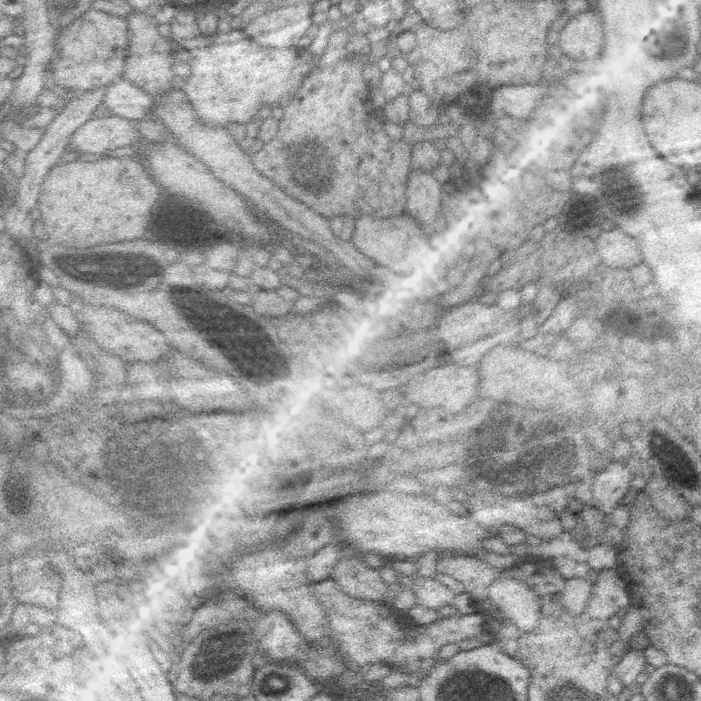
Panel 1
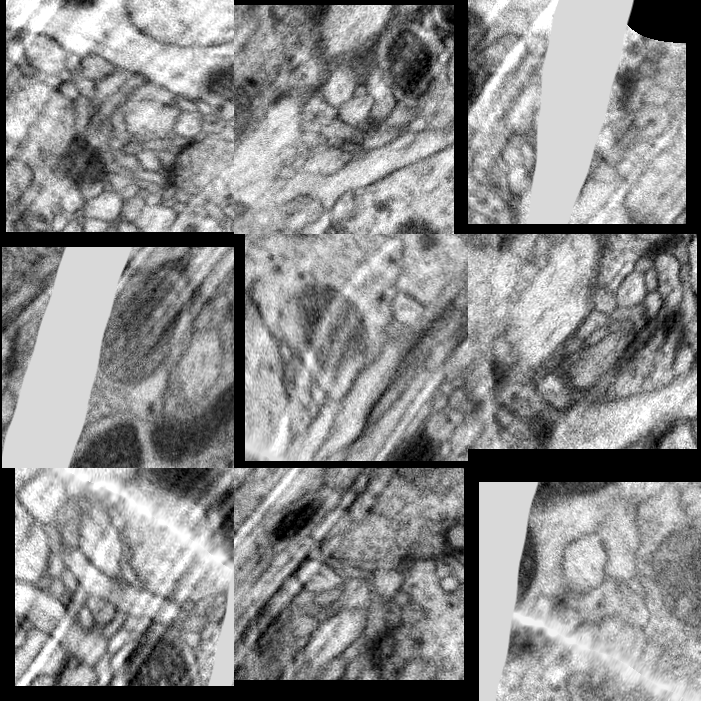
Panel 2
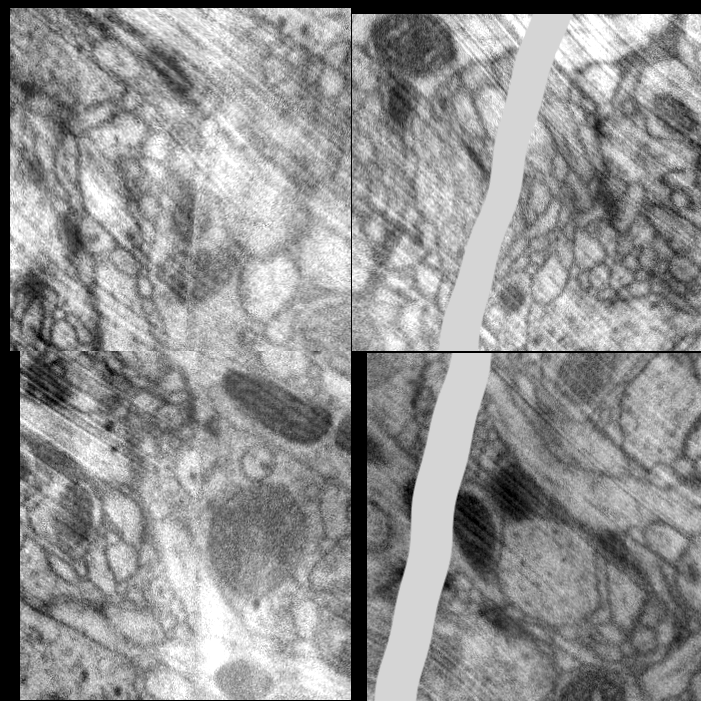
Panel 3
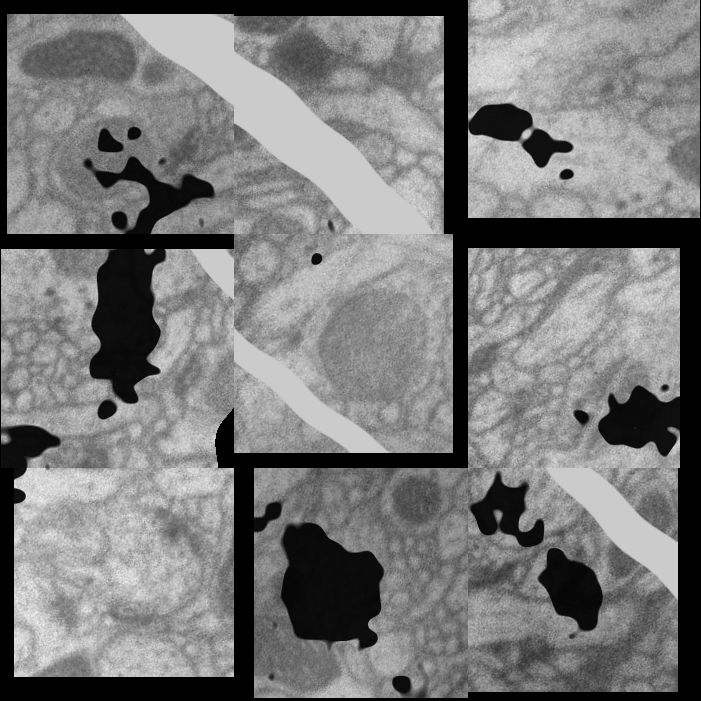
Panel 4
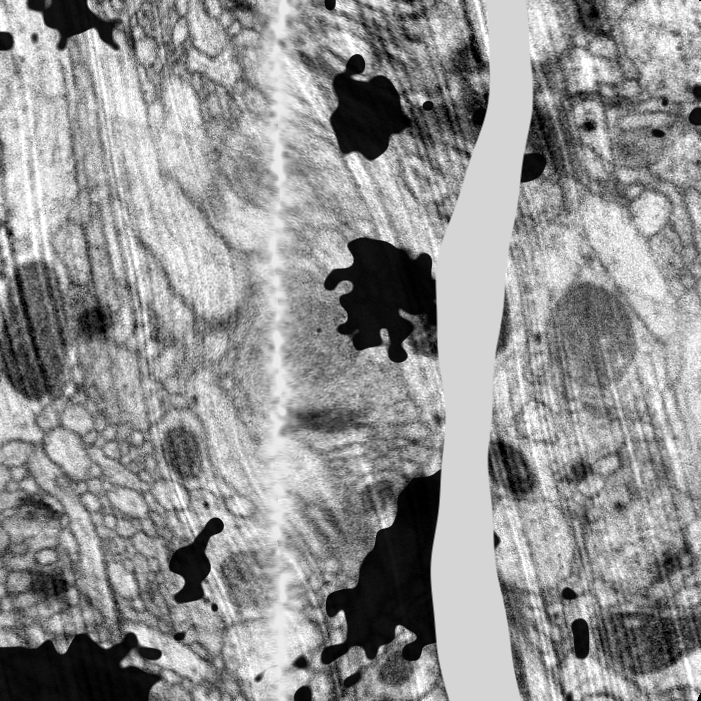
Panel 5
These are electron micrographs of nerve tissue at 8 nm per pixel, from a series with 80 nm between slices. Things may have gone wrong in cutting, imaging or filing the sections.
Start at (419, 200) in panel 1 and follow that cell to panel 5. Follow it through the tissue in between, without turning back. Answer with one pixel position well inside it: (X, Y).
(170, 495)

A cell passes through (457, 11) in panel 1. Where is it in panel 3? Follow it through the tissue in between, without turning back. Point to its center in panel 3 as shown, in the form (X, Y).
(685, 238)

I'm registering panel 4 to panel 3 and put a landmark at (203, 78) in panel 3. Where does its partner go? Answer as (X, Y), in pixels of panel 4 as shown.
(531, 36)

